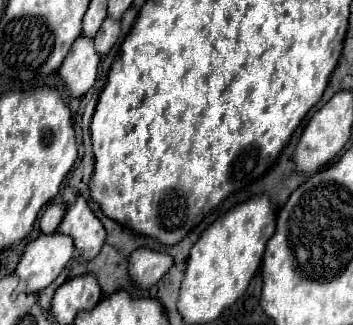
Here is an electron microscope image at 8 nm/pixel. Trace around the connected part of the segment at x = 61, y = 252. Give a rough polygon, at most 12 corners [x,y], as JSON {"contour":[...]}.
{"contour":[[62,233],[30,241],[16,265],[20,289],[40,293],[72,259]]}

